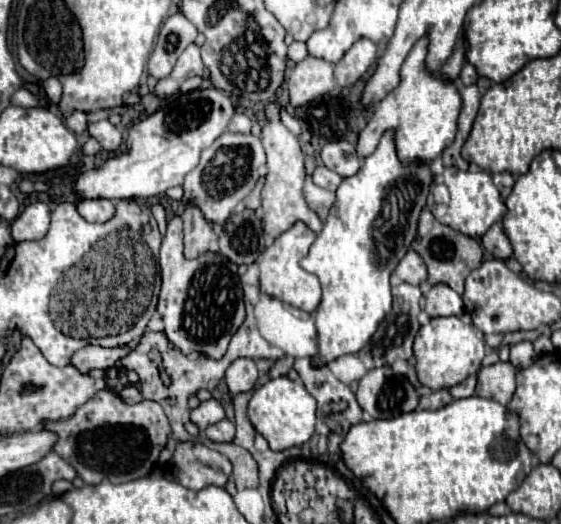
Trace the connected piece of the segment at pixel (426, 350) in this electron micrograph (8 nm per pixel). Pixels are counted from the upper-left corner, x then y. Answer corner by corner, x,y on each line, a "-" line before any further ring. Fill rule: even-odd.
458,316
430,318
430,322
422,326
416,334
414,358
418,380
430,390
446,390
464,382
470,374
480,370
484,358
484,340
472,330
472,326
464,324

